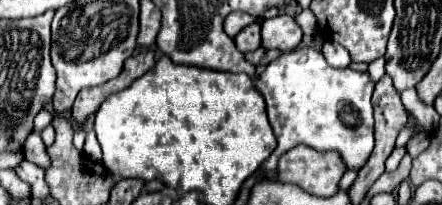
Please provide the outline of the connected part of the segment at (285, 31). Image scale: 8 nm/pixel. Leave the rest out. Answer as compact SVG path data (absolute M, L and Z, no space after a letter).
M275 16L271 20L261 20L261 40L265 48L277 48L281 52L291 52L299 46L303 38L301 28L291 16Z

